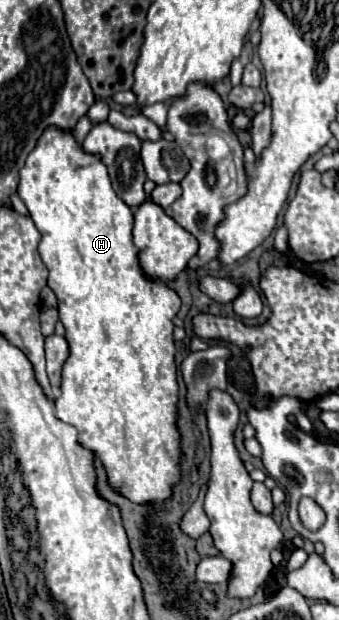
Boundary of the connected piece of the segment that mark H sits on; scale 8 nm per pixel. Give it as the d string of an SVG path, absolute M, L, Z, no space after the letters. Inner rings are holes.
M43 130L39 136L39 142L35 144L35 150L29 152L25 166L19 170L19 196L25 202L37 230L41 232L39 242L39 254L49 270L49 288L55 292L59 300L59 320L65 326L65 338L69 342L71 354L69 360L63 366L63 382L59 398L55 400L55 414L61 422L67 422L77 428L81 446L95 452L97 458L107 468L109 482L115 490L125 494L133 502L149 502L149 500L165 500L171 494L171 486L179 478L179 434L175 428L175 412L177 412L177 368L175 368L175 344L173 344L173 322L171 318L179 312L181 300L175 290L171 290L165 282L159 282L157 278L147 278L139 266L139 248L131 242L131 228L133 228L133 212L131 208L115 194L107 166L103 164L103 158L99 154L87 154L81 144L75 140L73 130Z

